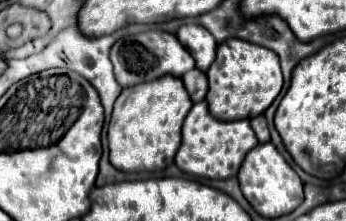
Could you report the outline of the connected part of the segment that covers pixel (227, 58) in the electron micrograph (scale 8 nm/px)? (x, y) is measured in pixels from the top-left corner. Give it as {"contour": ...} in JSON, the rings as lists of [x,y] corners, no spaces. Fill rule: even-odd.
{"contour":[[[230,38],[218,46],[216,60],[206,74],[210,82],[206,102],[212,116],[218,120],[242,120],[260,116],[282,90],[278,56],[268,48],[256,46],[240,38]]]}

